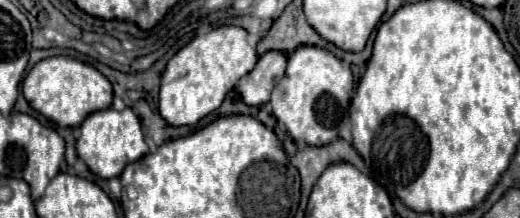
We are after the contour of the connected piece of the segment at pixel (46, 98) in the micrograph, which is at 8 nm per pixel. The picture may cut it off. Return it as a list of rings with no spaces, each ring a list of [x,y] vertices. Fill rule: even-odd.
[[[52,56],[40,60],[26,74],[22,82],[22,92],[36,112],[56,122],[58,126],[68,128],[80,126],[84,122],[84,116],[98,112],[100,108],[110,108],[112,104],[112,84],[94,66],[68,56]]]

